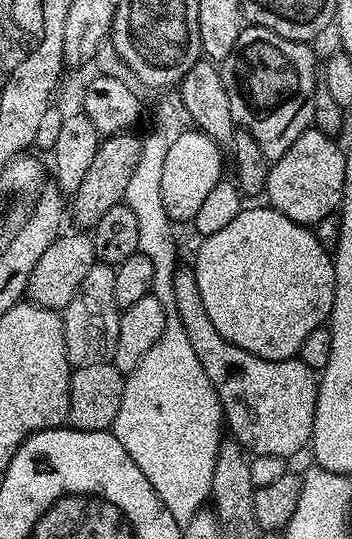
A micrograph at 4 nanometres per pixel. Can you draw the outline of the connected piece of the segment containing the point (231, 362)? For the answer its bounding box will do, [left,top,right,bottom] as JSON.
[174,266,318,460]

